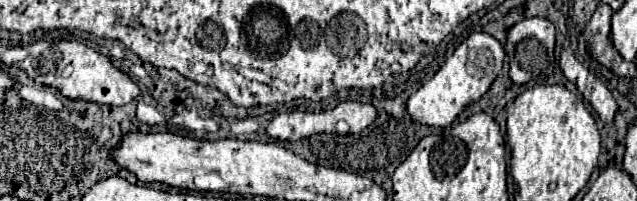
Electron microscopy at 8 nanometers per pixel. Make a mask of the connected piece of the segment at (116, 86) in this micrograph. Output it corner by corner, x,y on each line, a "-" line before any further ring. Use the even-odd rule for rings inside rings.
39,40
29,46
27,58
17,62
17,68
21,68
37,84
57,88
69,100
87,100
97,104
123,106
139,96
137,82
133,82
127,74
115,68
107,56
95,52
93,48
87,48
85,44
77,40
71,40
71,42
61,40
53,44

